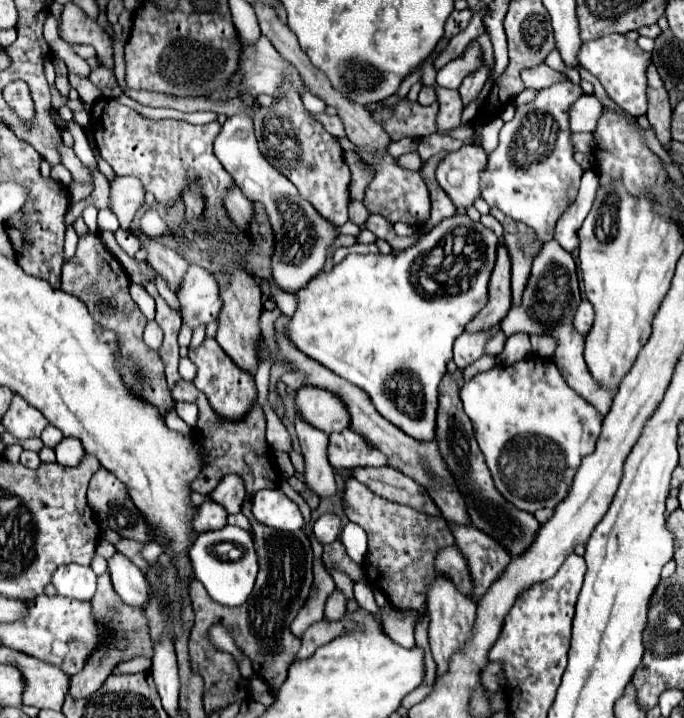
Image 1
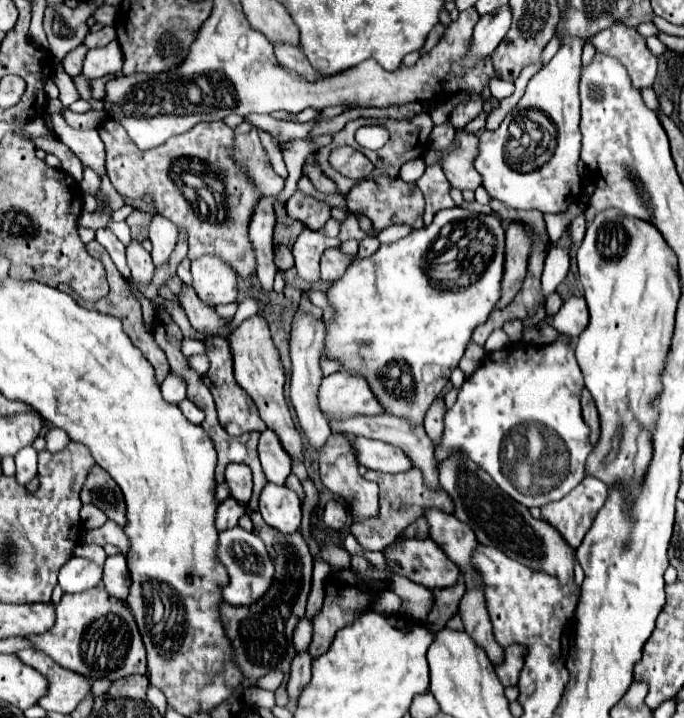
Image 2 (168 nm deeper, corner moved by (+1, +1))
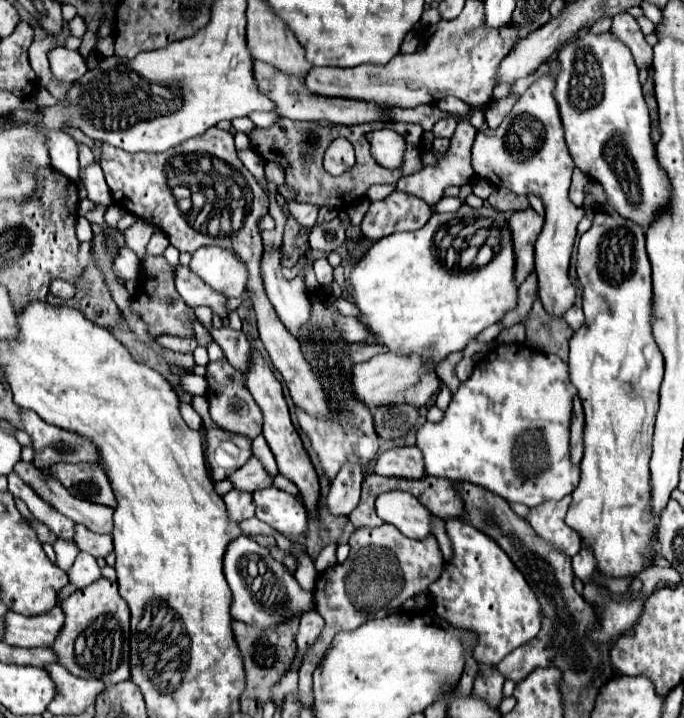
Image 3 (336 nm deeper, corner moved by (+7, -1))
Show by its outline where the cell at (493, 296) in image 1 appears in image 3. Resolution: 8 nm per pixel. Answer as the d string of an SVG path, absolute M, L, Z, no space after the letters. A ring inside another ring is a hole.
M532 207L520 213L514 213L508 221L512 231L512 245L516 257L516 287L520 287L526 277L534 271L534 241L540 235L544 217L540 217Z

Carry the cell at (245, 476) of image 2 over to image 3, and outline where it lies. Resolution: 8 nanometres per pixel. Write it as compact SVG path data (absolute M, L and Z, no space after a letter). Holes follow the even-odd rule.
M252 457L246 465L242 465L240 469L236 469L230 477L232 485L238 489L238 491L246 491L246 493L252 493L262 487L268 487L272 485L272 479L270 475L264 471L264 467L260 465L260 461L256 457Z

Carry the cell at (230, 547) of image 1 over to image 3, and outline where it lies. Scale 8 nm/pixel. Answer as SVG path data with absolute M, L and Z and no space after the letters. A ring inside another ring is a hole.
M236 537L228 543L224 553L224 575L232 589L232 605L230 613L236 621L256 625L260 629L268 629L280 621L288 621L298 611L314 609L312 593L304 591L296 579L284 569L282 563L270 557L270 551L258 545L252 537Z

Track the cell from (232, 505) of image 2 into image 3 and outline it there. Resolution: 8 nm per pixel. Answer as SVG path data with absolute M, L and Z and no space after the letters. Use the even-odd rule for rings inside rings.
M232 489L230 493L226 493L224 497L226 509L228 509L228 519L232 523L240 523L244 519L254 517L254 501L252 501L252 493L240 493L238 489Z

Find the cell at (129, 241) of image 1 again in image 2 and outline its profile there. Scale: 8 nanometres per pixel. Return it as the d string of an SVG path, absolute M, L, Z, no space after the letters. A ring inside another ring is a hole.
M132 241L126 247L126 259L128 259L128 267L132 273L132 279L138 285L148 285L154 277L154 263L148 251L144 251L144 247L140 245L140 241Z

